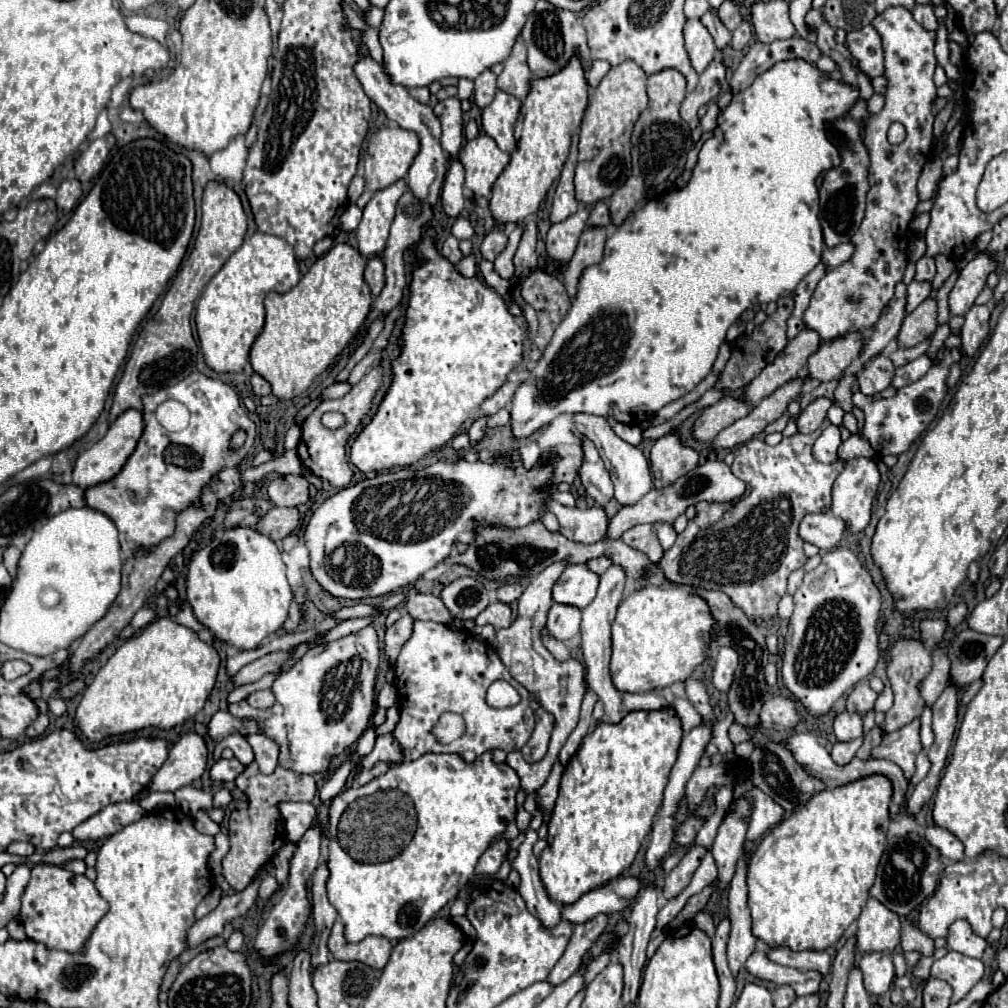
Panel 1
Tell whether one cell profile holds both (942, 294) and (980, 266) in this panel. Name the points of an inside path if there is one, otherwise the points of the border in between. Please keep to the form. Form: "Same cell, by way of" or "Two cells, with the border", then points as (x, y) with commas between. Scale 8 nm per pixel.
Two cells, with the border (951, 316), (949, 296), (950, 292), (952, 291), (952, 288), (954, 288), (956, 282), (958, 281), (958, 276), (960, 275), (959, 270)

